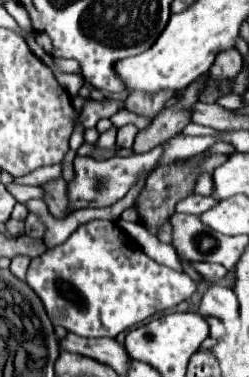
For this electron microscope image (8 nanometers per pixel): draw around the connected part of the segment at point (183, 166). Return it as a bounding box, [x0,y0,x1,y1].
[135,154,227,234]

